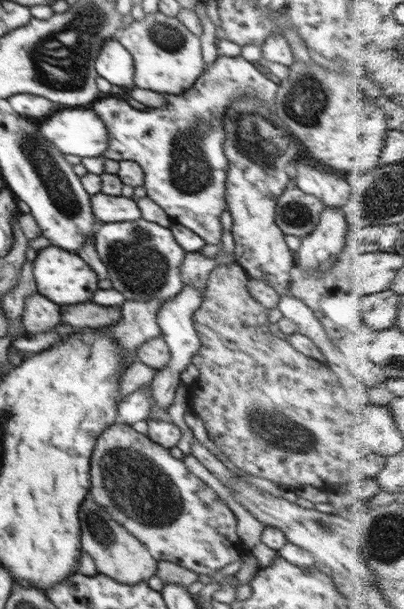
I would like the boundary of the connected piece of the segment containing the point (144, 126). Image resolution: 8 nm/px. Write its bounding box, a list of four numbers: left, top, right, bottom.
[91,54,277,245]

